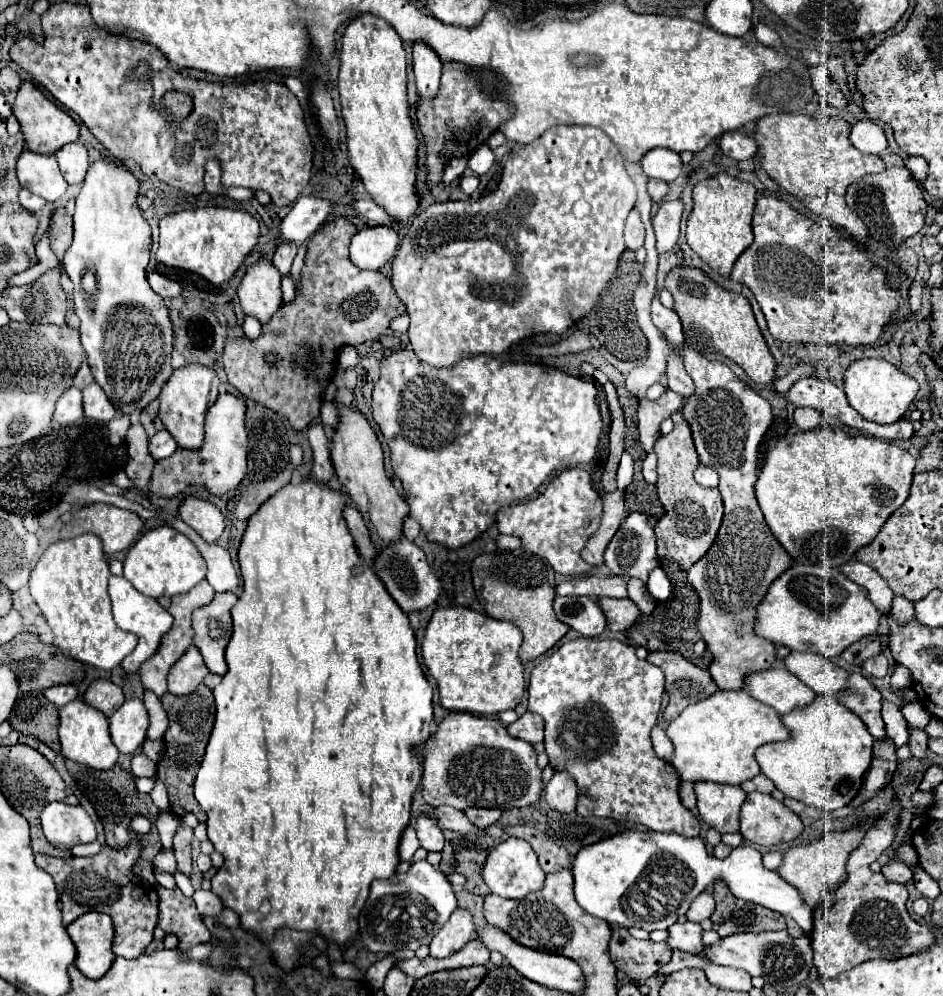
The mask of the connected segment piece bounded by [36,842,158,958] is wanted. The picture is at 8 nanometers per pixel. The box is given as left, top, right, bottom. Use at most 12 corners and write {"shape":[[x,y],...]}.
{"shape":[[140,844],[88,858],[36,854],[68,926],[114,920],[114,954],[138,958],[158,922],[156,888],[132,872]]}

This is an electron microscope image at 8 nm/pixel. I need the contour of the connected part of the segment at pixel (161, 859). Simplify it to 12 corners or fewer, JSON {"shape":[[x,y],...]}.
{"shape":[[162,850],[154,858],[154,870],[176,872],[172,850]]}

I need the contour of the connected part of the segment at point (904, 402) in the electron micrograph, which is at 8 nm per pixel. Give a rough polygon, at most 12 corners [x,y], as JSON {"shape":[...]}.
{"shape":[[882,358],[854,360],[844,392],[864,420],[892,424],[918,382]]}

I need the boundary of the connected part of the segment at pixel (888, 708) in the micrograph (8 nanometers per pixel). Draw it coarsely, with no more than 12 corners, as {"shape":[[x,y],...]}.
{"shape":[[884,700],[882,718],[896,748],[908,742],[900,706]]}

